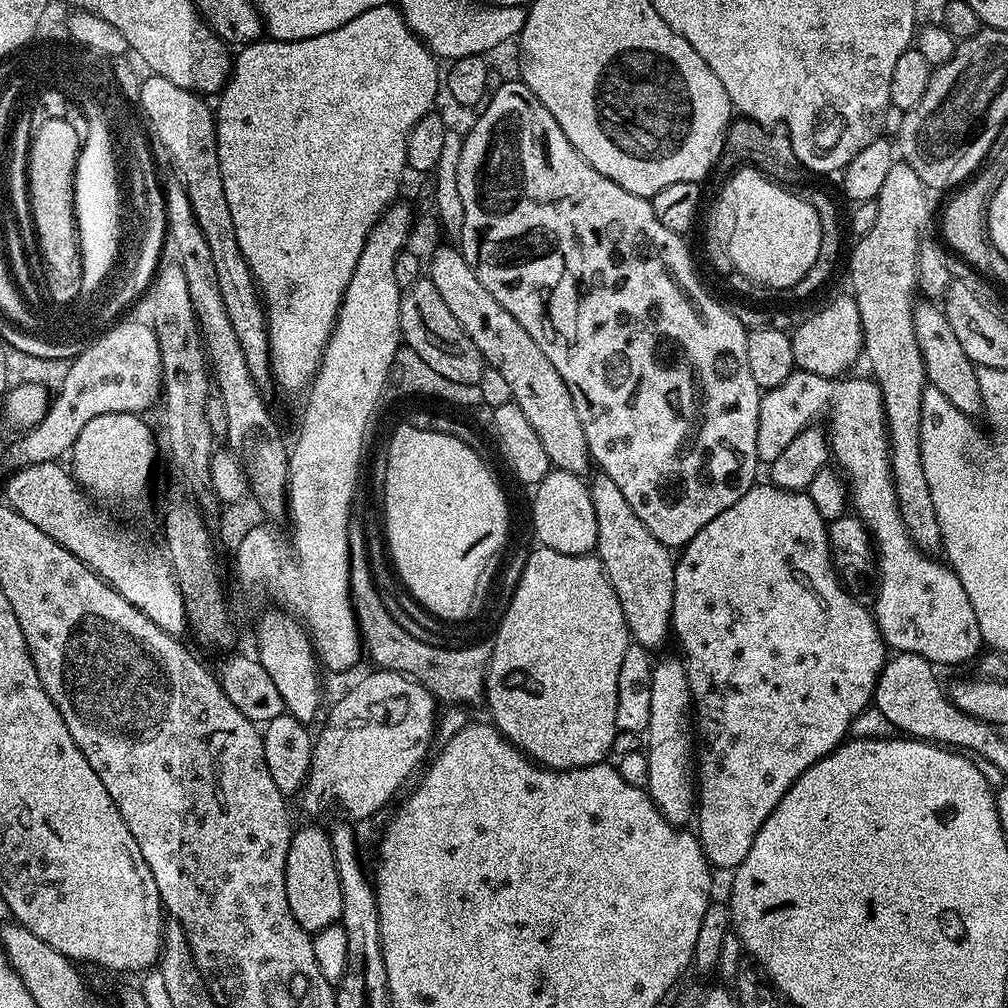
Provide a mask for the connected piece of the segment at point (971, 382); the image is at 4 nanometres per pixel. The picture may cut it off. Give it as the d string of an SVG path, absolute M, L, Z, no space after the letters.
M920 302L913 307L912 317L914 334L918 338L918 350L922 354L924 369L928 375L928 384L942 390L942 394L946 394L946 398L950 398L950 402L967 416L979 417L984 411L984 403L982 390L978 386L978 368L970 358L966 358L966 350L962 350L943 307L936 302Z

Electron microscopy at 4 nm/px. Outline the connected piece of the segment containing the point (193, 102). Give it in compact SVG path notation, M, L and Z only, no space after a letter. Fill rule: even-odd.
M148 74L140 82L139 107L146 120L148 115L161 146L168 151L180 175L177 176L179 183L183 184L190 198L194 218L198 218L198 226L202 226L202 234L206 234L210 254L214 254L222 306L226 306L226 314L230 314L230 326L234 326L234 334L242 345L242 354L246 354L246 370L250 370L250 378L256 387L266 390L274 384L272 351L268 345L268 317L253 274L238 246L234 218L230 218L230 206L226 204L226 190L222 186L222 170L216 149L216 117L210 104L208 108L204 100L207 99L203 95L174 86L174 82L166 82L166 78L161 76Z

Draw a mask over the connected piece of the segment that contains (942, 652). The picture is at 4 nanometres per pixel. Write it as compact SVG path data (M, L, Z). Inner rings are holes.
M794 370L786 377L781 384L776 384L773 388L767 389L760 397L760 405L758 406L758 454L760 460L770 462L774 458L778 458L778 454L782 454L782 450L786 450L786 446L790 446L790 442L794 442L794 438L798 438L798 434L803 428L809 427L813 423L812 420L819 412L824 412L828 408L828 404L832 404L832 432L830 428L830 452L840 463L839 471L852 479L852 488L850 484L850 504L854 507L855 515L859 516L860 521L868 529L873 541L875 551L878 553L878 580L880 576L880 585L876 588L876 608L874 607L874 615L876 617L876 624L880 628L880 633L884 639L885 645L889 649L896 652L909 652L910 654L918 654L922 658L926 658L933 666L941 666L940 664L964 664L967 660L975 661L981 655L982 649L985 647L984 639L982 638L982 630L978 630L978 617L974 614L974 606L970 606L970 597L966 594L966 586L962 586L962 582L958 582L958 574L954 574L954 570L949 568L947 563L940 564L929 553L923 552L910 538L910 534L906 528L906 522L900 513L900 507L896 501L896 491L894 490L894 482L892 481L892 458L890 455L890 445L888 442L888 422L884 418L884 395L880 392L880 385L876 383L875 379L867 378L868 380L848 380L843 381L844 389L839 392L835 388L833 381L826 376L819 376L818 374L810 374L809 372L802 372Z

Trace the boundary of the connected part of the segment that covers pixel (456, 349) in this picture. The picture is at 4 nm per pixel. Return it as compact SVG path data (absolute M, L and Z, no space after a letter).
M421 278L403 289L400 297L400 335L403 343L443 378L466 384L478 384L482 378L486 367L484 355L464 333L462 326L458 326L458 318L450 314L446 302L442 302L442 294L434 290L431 280Z

